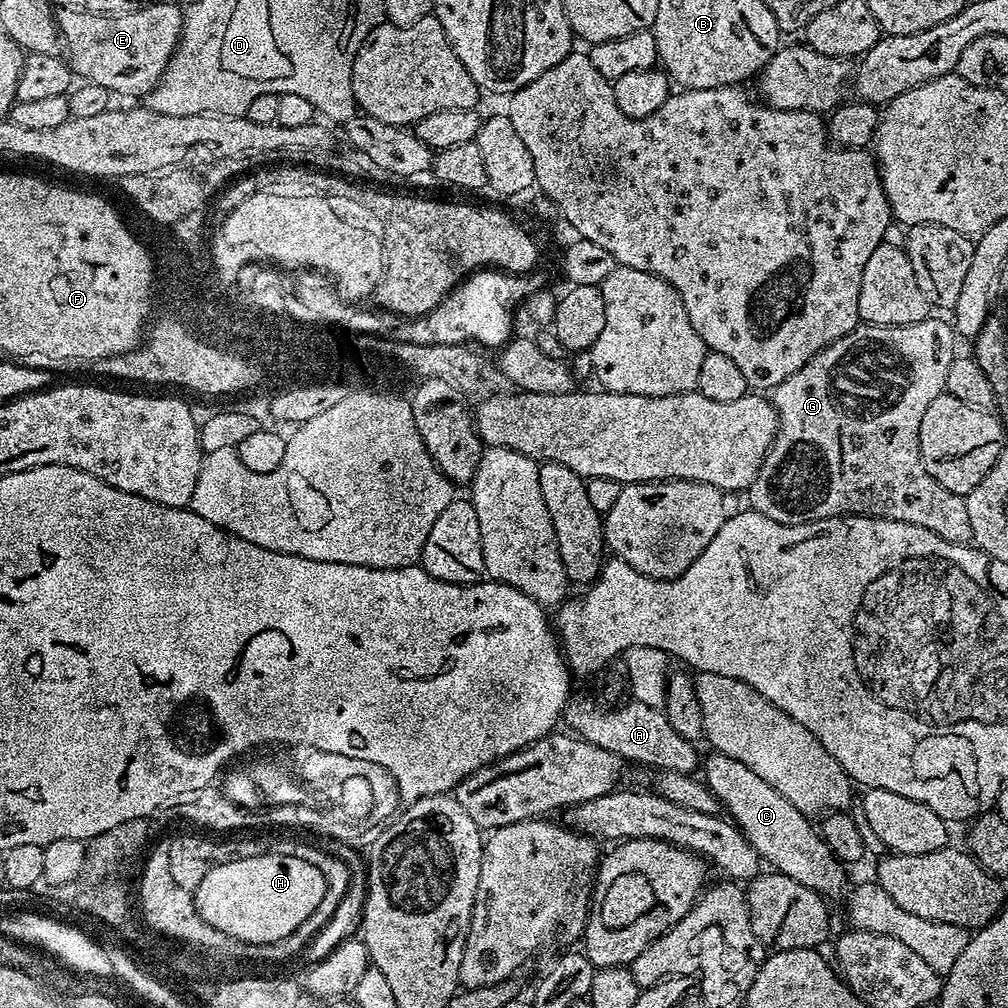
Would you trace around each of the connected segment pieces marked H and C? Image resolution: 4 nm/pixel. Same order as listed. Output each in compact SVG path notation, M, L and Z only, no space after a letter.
M242 856L214 866L194 889L197 914L222 934L253 946L279 945L318 907L325 883L318 869L289 856Z
M715 750L709 753L702 760L702 779L720 801L721 809L748 839L750 846L754 846L761 861L783 876L794 878L794 882L814 889L825 901L833 902L840 895L841 899L849 887L845 865L832 853L830 846L826 846L824 837L808 821L811 819L800 812L798 806L786 802L770 782L762 782L750 766L742 766L742 762Z

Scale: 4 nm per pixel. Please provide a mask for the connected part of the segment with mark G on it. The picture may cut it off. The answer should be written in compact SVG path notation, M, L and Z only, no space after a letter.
M929 318L922 322L914 322L910 326L894 326L893 328L887 328L885 324L861 322L856 325L855 330L849 336L838 338L814 358L810 358L806 366L790 374L790 378L778 382L778 386L770 392L772 409L776 411L776 437L754 482L746 490L746 497L748 496L749 502L752 503L749 504L751 511L762 514L779 524L809 524L815 520L829 520L835 516L876 516L880 520L893 520L906 522L910 526L922 526L922 530L930 530L938 534L938 538L951 544L968 544L972 539L972 534L965 497L946 490L934 478L930 478L920 457L920 443L918 442L922 414L926 414L934 398L945 395L946 374L950 374L950 362L958 354L956 343L958 343L956 329L947 319Z

